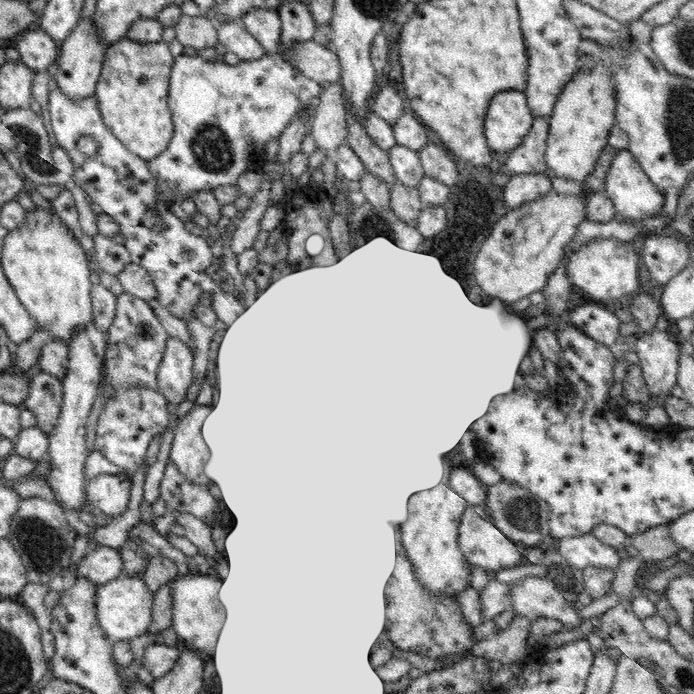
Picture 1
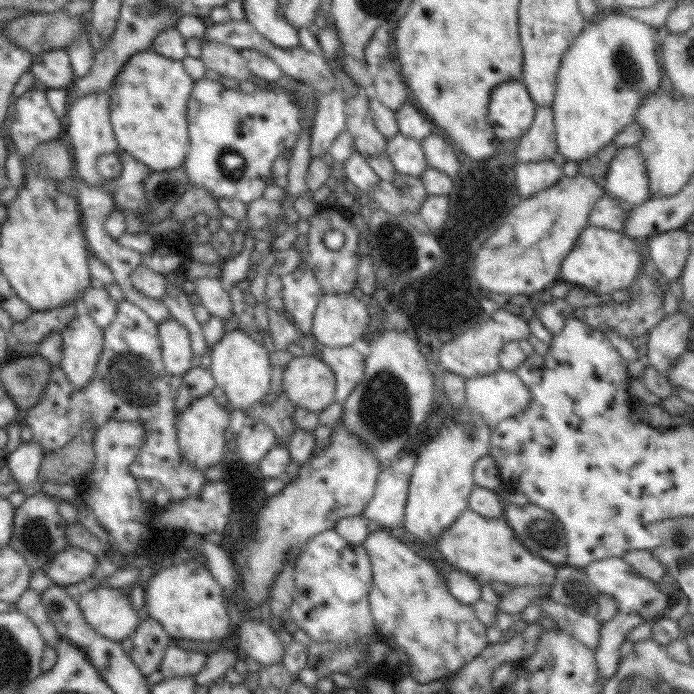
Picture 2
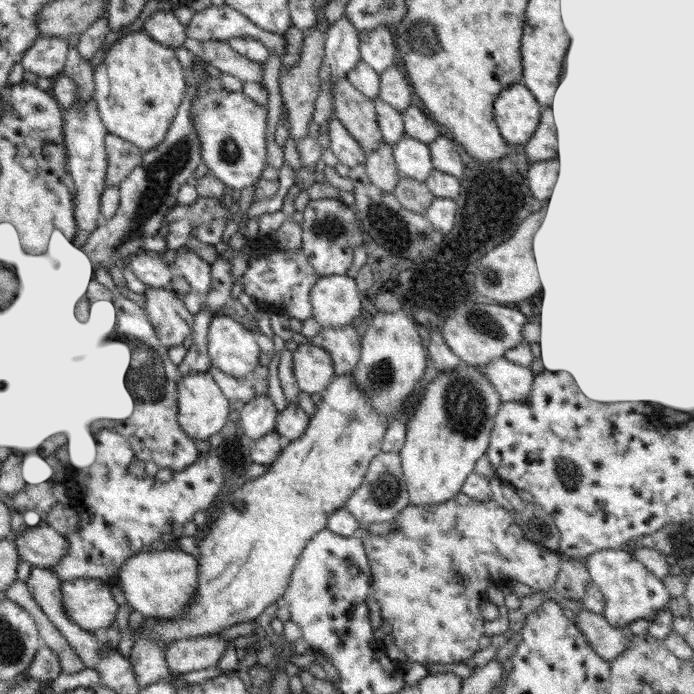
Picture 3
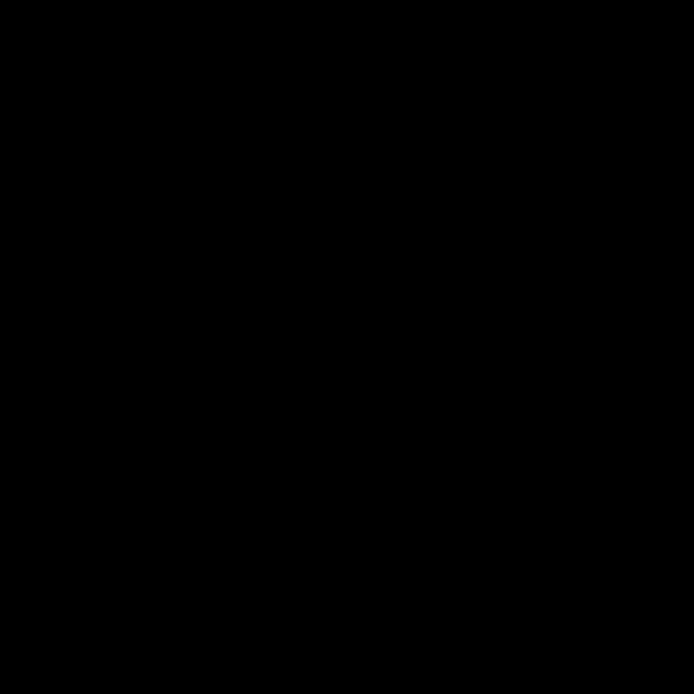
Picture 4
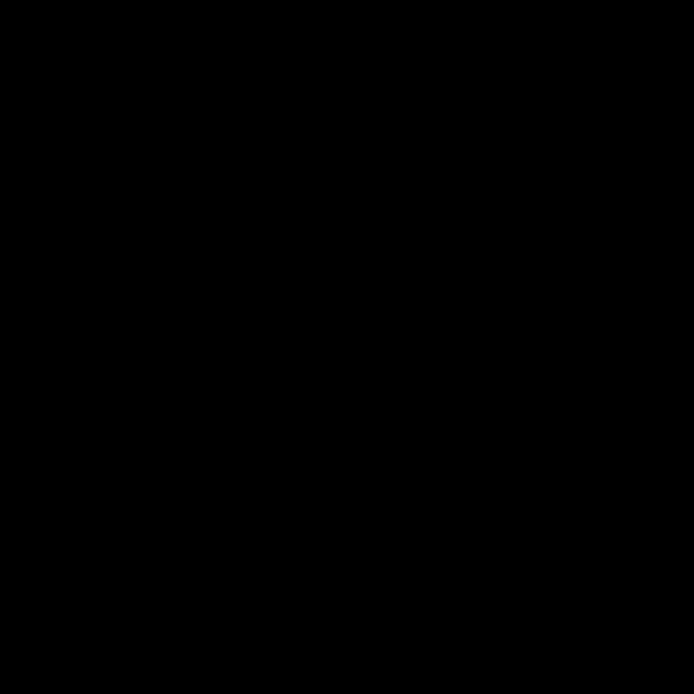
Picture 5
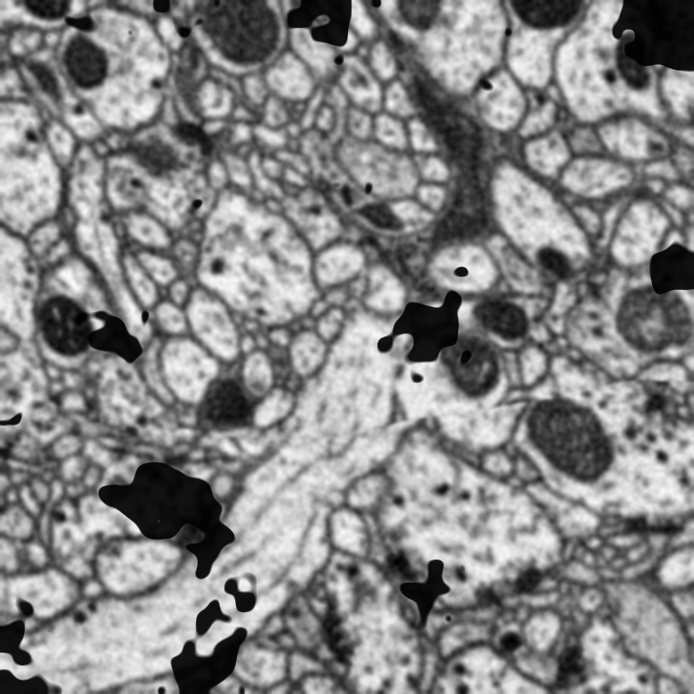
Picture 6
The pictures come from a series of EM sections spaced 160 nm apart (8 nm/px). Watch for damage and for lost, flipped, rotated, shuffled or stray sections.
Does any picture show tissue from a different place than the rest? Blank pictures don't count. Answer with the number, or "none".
none

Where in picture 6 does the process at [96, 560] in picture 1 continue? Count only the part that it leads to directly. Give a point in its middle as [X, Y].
[14, 522]

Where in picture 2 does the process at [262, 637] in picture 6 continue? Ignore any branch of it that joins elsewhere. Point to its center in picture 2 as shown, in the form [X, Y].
[176, 663]

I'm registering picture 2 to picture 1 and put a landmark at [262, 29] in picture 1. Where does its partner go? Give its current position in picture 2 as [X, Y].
[280, 49]

